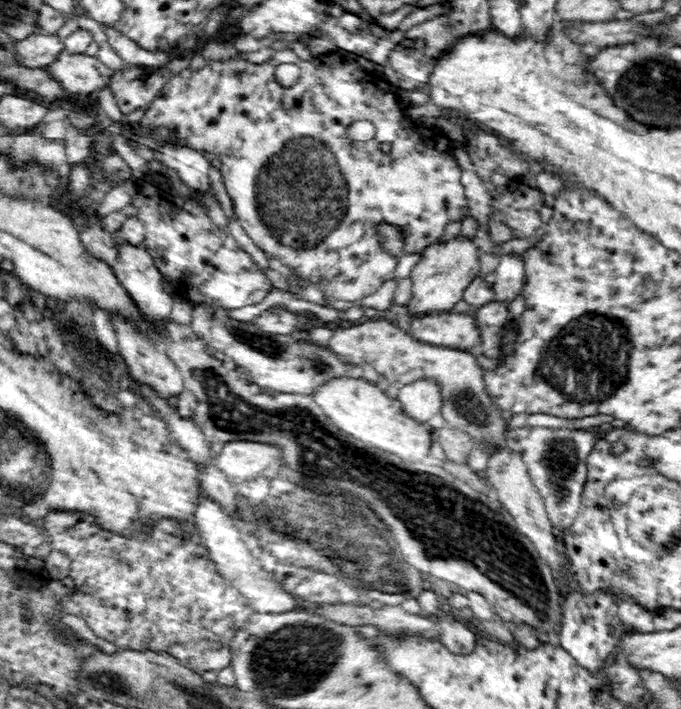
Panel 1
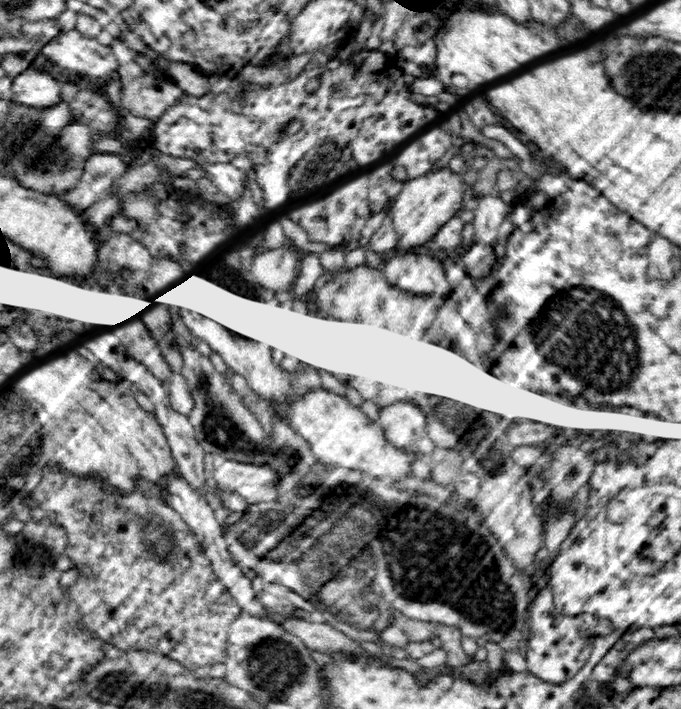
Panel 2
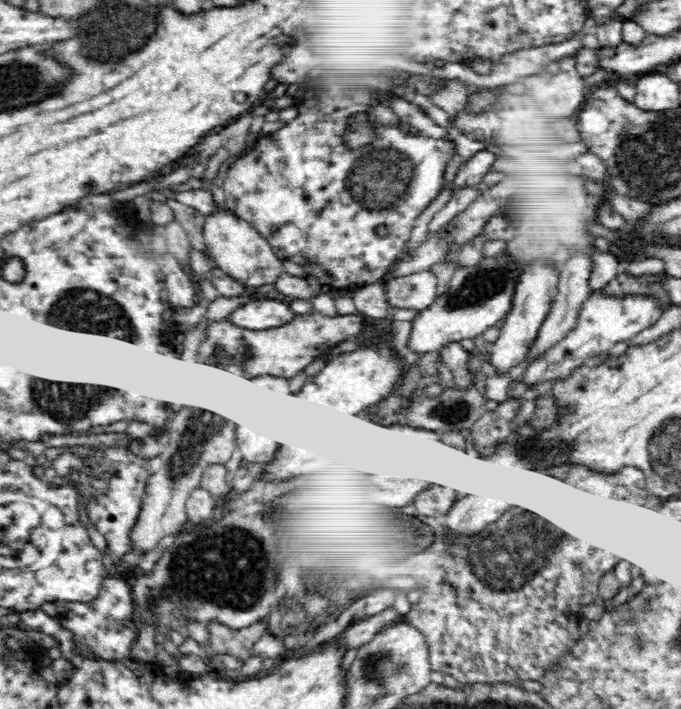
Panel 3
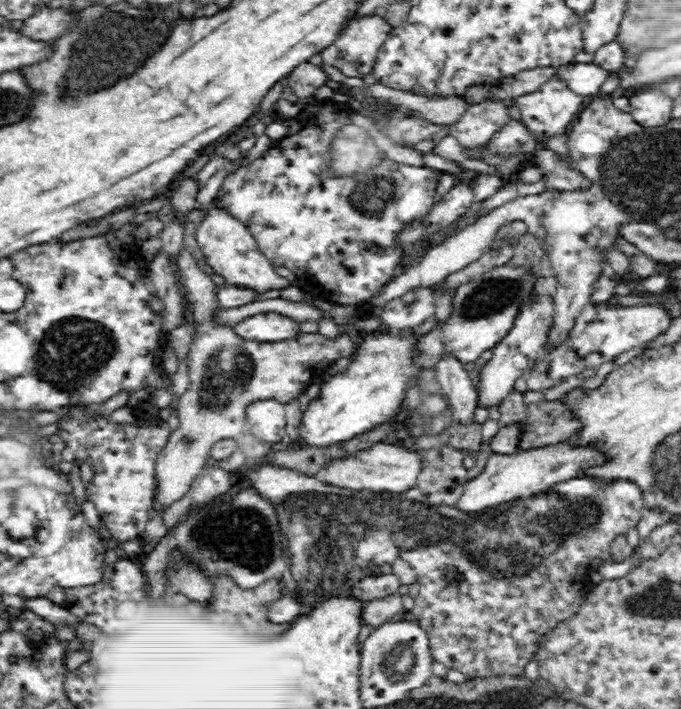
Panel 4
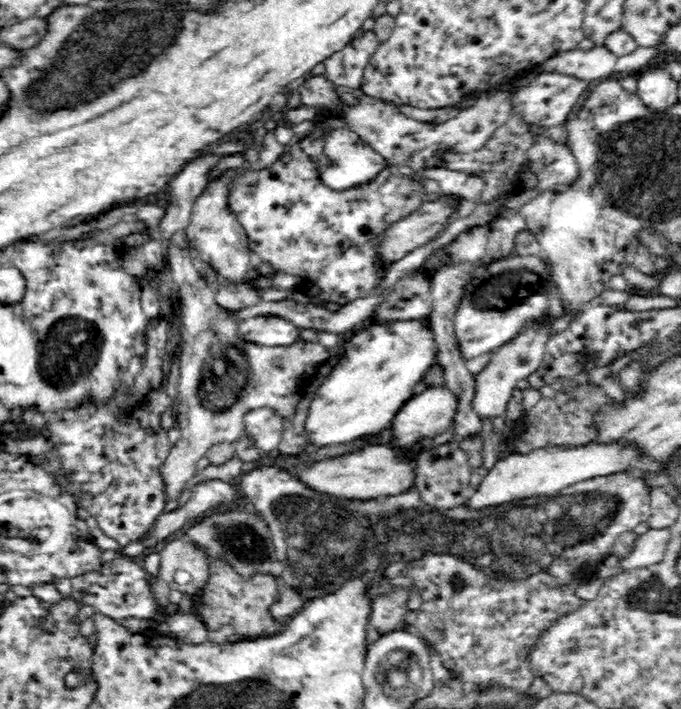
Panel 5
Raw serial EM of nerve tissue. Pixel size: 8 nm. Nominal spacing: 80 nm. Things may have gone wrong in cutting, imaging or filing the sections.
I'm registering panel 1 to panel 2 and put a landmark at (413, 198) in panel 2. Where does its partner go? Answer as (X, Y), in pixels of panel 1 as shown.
(432, 261)

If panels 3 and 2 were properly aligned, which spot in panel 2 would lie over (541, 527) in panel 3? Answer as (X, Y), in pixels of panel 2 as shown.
(126, 494)

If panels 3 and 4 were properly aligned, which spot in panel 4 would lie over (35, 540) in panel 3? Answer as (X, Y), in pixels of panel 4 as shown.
(40, 524)

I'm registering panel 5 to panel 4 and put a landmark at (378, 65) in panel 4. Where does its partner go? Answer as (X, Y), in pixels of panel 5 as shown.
(370, 74)

